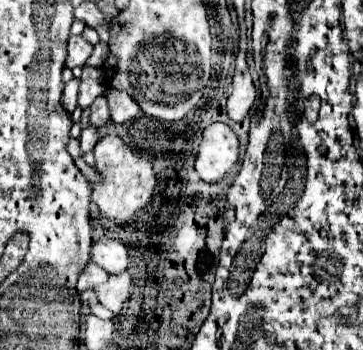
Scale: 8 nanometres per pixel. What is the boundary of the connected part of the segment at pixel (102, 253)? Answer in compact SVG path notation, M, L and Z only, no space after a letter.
M102 237L100 241L94 241L92 245L92 263L106 269L108 273L116 275L128 269L128 249L118 239Z

